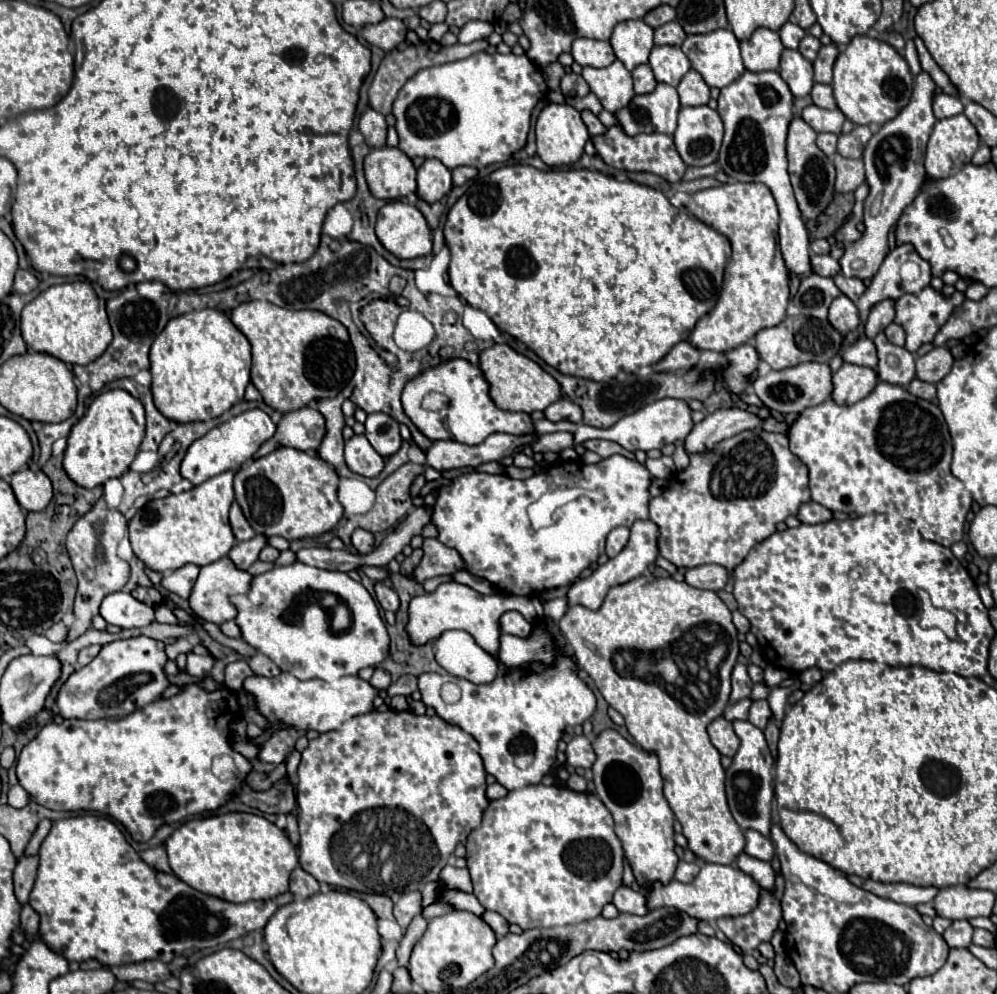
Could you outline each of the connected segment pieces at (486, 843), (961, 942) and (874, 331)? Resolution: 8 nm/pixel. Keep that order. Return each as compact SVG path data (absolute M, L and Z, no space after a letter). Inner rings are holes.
M538 783L490 801L482 825L468 835L466 863L474 883L474 895L488 911L496 911L508 923L516 923L522 929L534 929L574 925L598 917L622 885L624 851L614 833L610 811L596 795Z
M966 919L952 921L952 925L944 931L944 939L950 947L968 947L972 943L972 925Z
M882 301L872 307L864 333L868 339L874 339L880 331L884 331L894 319L894 301Z

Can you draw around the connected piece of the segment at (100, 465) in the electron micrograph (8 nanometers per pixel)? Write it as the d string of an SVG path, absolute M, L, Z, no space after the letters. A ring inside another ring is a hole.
M112 389L98 395L86 415L72 427L64 453L64 469L80 487L94 489L112 477L120 477L134 461L144 439L144 407L124 389Z

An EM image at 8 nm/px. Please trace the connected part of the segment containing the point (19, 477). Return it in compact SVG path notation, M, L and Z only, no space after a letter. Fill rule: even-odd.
M18 471L12 475L10 485L20 507L26 511L44 511L52 501L52 483L42 471Z

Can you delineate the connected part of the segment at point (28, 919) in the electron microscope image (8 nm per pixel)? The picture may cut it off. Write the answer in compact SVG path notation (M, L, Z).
M24 905L22 913L20 913L20 921L22 921L22 929L26 931L28 939L34 939L38 927L40 927L40 915L36 915L36 911L32 911L32 905Z

